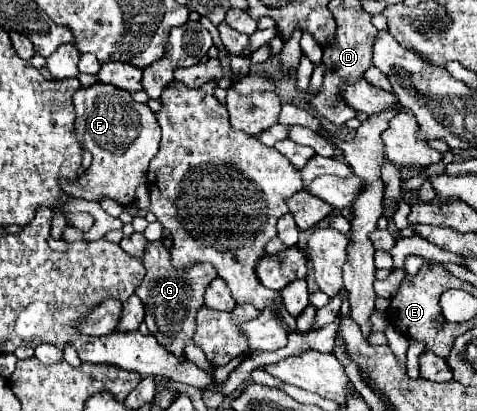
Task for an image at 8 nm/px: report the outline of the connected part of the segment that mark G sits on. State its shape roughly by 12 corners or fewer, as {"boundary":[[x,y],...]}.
{"boundary":[[162,240],[148,242],[136,290],[150,334],[176,356],[196,330],[206,262],[176,270]]}

